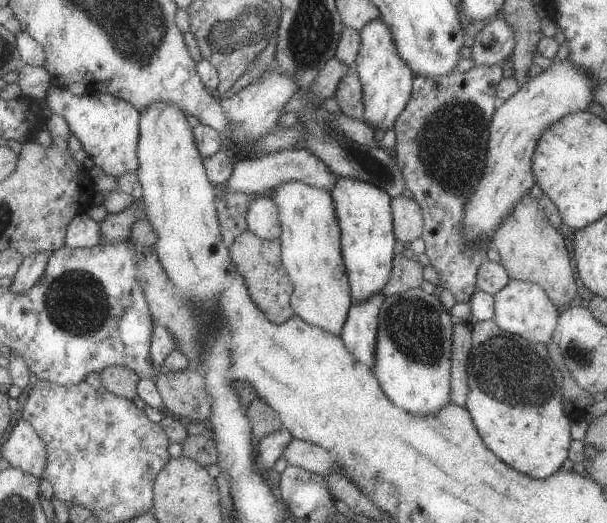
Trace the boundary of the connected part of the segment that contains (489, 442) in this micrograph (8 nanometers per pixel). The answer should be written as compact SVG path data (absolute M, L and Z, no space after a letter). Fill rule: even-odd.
M492 319L471 322L471 346L468 352L467 396L464 407L470 414L482 443L499 460L520 474L544 480L561 469L567 459L572 417L564 413L562 401L562 376L548 356L546 346L503 332Z

